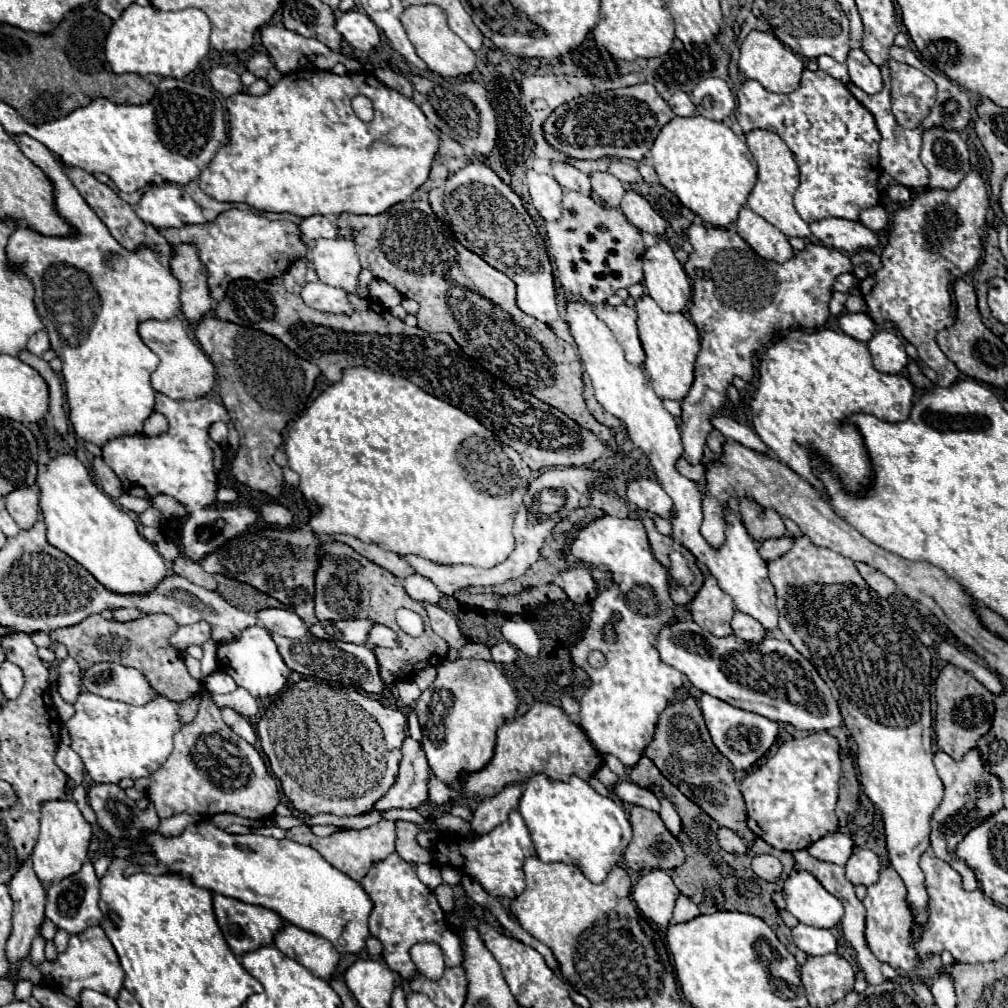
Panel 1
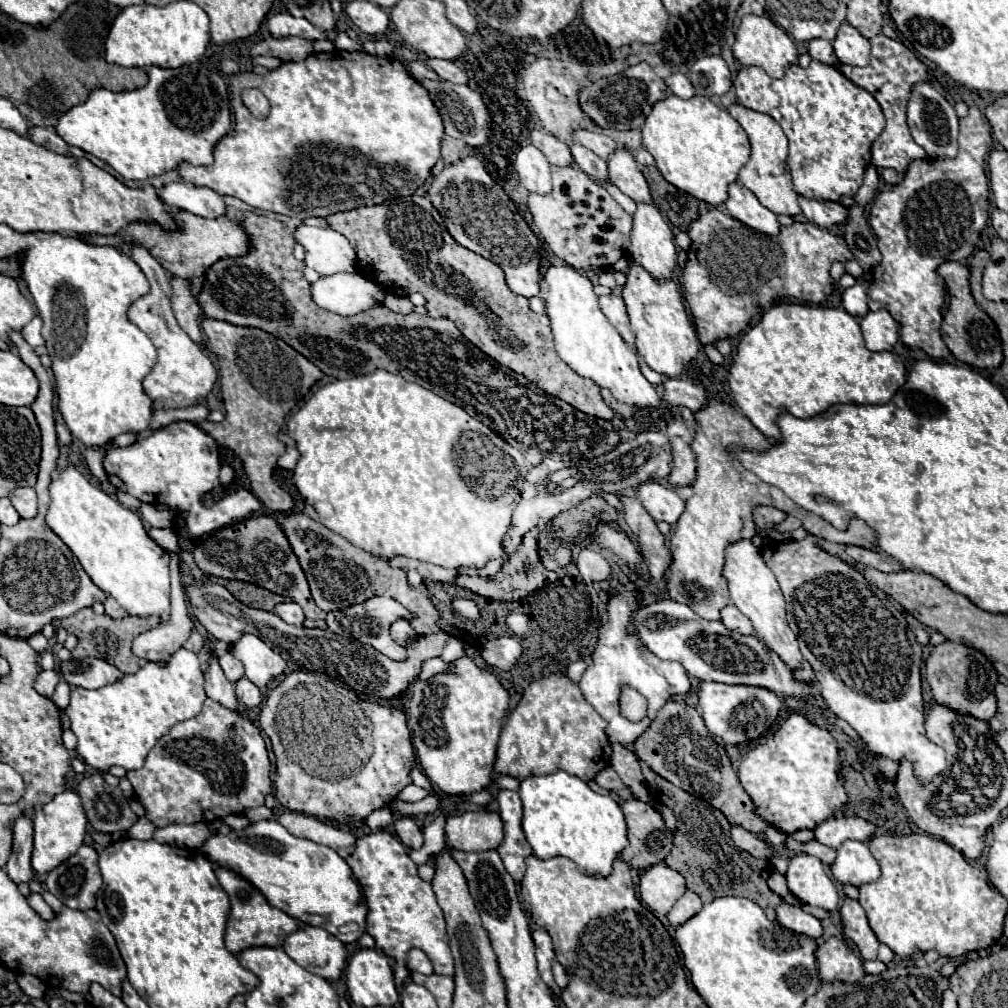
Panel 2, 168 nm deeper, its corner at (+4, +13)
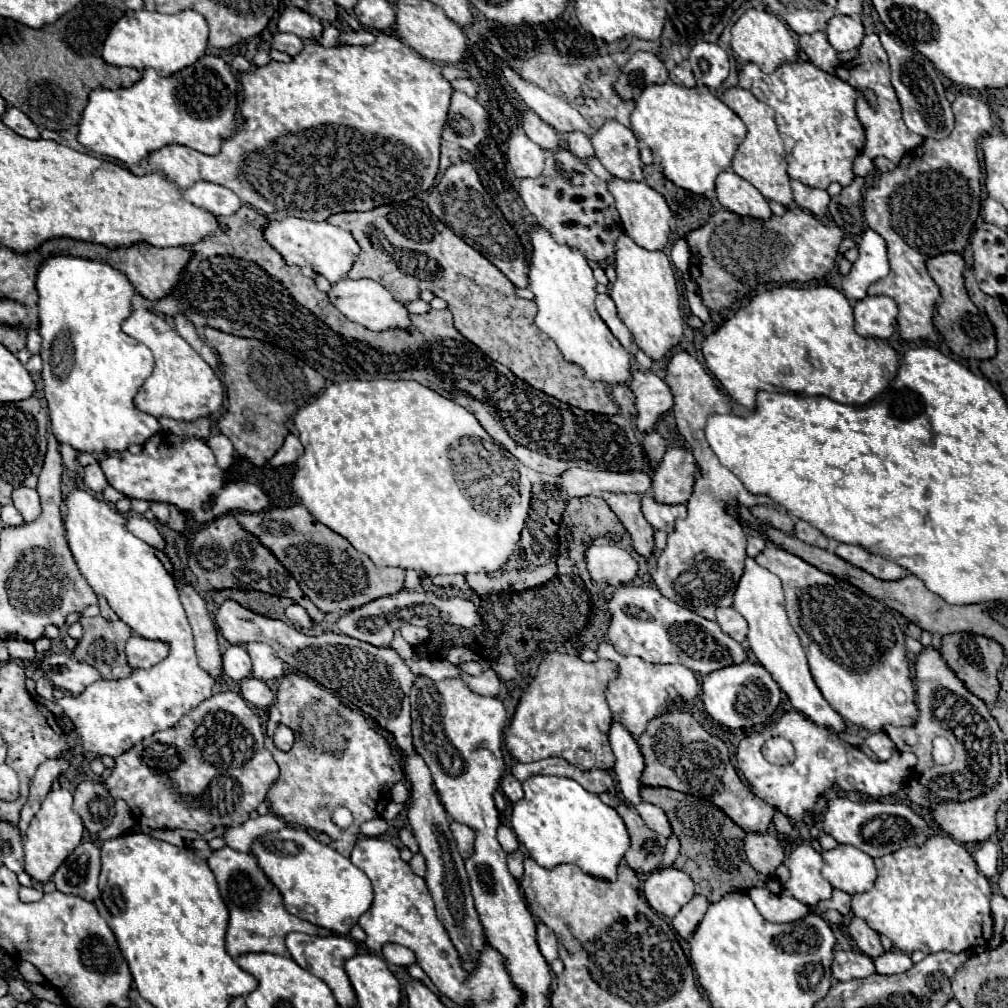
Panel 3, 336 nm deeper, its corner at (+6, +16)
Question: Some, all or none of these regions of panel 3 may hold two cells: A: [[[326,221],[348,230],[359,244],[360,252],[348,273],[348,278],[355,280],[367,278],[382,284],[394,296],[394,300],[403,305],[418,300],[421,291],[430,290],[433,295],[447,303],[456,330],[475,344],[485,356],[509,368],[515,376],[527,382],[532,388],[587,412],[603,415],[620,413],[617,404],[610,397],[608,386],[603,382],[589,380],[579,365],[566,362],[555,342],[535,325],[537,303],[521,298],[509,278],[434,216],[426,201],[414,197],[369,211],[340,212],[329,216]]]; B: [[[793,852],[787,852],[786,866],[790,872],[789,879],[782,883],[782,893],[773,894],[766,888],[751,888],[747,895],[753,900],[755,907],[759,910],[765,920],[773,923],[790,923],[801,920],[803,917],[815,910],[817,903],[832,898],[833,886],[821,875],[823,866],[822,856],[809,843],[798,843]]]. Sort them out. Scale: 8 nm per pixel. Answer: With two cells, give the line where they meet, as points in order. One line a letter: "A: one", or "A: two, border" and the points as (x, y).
A: one
B: two, border (782, 893), (784, 892), (795, 897), (813, 909)

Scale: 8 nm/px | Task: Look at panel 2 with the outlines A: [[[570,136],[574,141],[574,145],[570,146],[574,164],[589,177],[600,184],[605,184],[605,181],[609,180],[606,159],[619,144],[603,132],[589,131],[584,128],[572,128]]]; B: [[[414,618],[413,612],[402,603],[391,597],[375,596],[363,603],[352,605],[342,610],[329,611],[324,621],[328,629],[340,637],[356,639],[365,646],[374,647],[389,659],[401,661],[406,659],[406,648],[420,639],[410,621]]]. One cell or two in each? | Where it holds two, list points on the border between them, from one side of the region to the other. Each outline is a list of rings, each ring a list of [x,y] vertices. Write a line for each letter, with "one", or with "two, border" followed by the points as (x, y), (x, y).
A: two, border (574, 143), (583, 144), (605, 160)
B: two, border (409, 621), (398, 619), (389, 628), (391, 637), (405, 648)

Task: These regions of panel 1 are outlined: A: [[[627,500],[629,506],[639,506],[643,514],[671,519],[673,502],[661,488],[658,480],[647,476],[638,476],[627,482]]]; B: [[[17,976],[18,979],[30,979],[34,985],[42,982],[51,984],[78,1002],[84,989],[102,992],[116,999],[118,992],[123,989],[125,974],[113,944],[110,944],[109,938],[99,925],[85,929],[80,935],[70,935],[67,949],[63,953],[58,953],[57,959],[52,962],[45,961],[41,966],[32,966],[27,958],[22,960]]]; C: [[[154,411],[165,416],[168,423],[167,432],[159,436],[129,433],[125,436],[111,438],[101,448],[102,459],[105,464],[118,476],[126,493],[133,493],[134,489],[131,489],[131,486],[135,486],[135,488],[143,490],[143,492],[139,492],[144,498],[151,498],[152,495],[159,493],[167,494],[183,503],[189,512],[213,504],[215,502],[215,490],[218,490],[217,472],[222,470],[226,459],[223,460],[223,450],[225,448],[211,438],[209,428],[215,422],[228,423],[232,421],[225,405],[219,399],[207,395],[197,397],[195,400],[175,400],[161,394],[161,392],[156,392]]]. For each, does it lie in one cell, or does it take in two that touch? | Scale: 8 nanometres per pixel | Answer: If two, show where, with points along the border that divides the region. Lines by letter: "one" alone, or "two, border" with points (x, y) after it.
A: one
B: one
C: one

